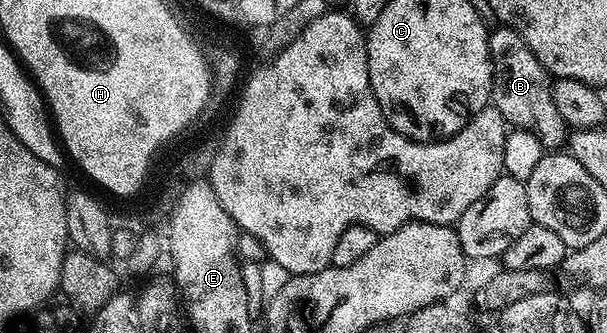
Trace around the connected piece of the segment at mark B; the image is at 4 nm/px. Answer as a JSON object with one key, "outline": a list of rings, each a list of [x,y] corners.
{"outline":[[[502,24],[496,25],[487,35],[487,43],[491,57],[491,102],[501,112],[508,127],[533,132],[533,136],[537,136],[544,151],[558,151],[569,137],[569,127],[561,116],[561,112],[557,112],[557,104],[553,104],[552,79],[547,70],[539,63],[537,56],[533,56],[529,44],[525,44],[525,40],[521,40],[521,36],[516,30],[511,30]]]}

